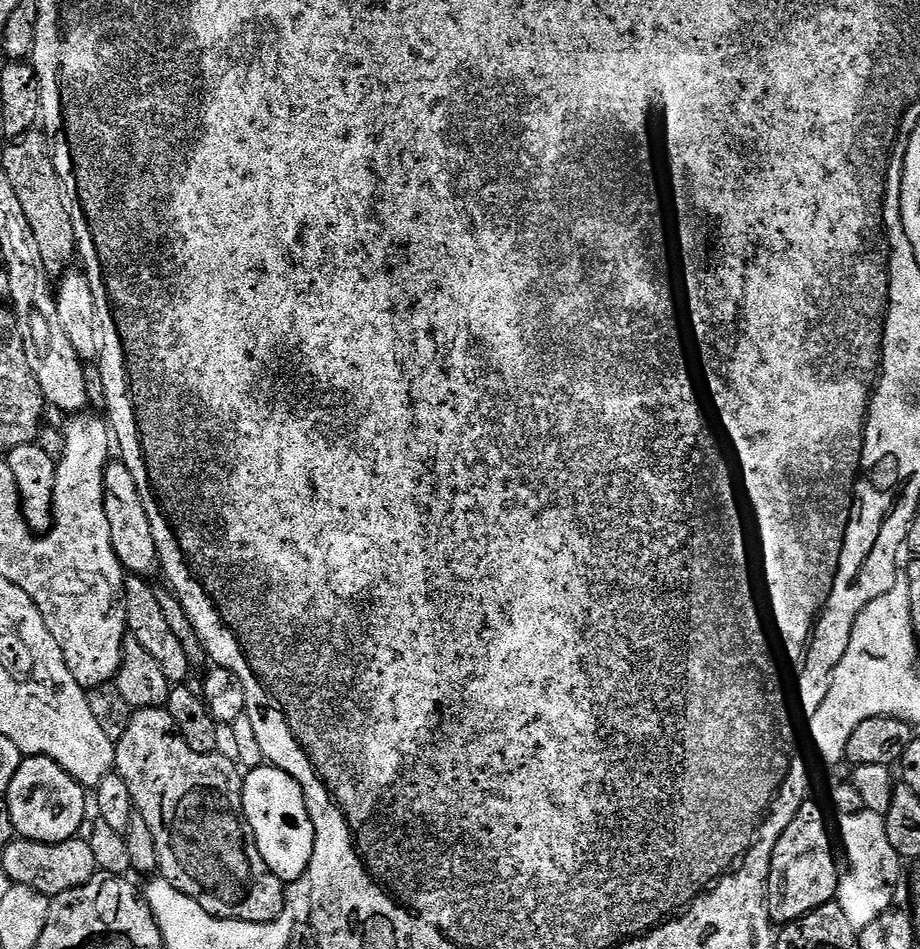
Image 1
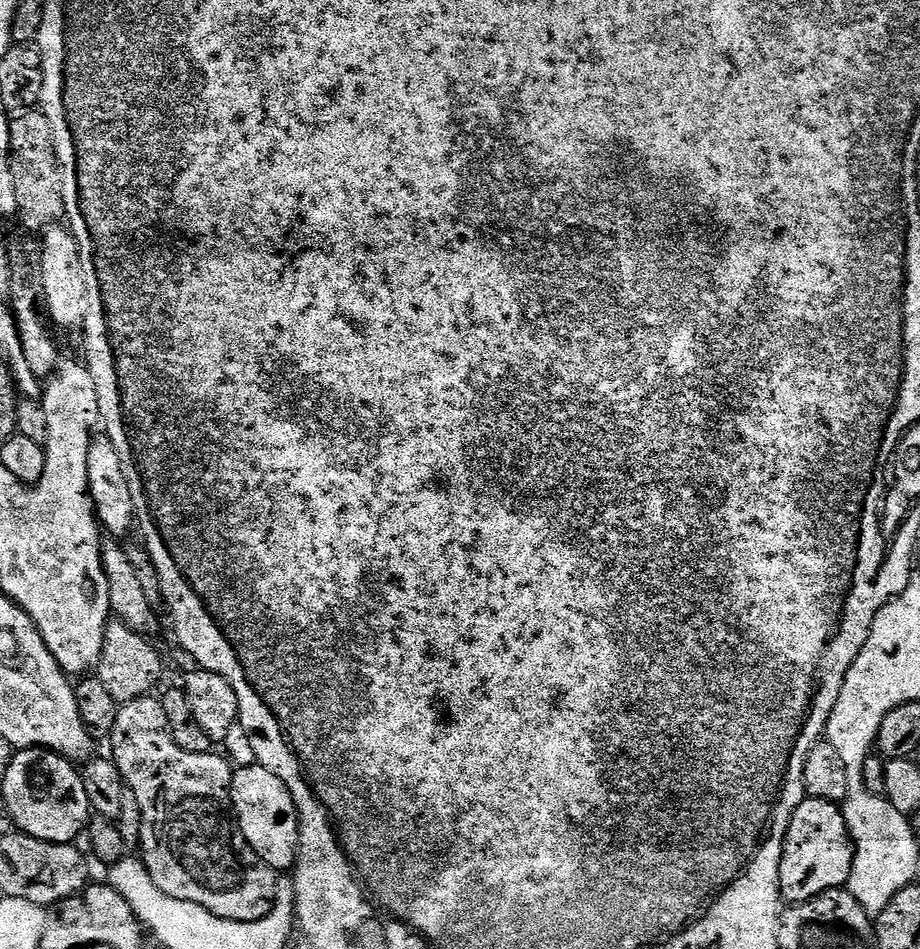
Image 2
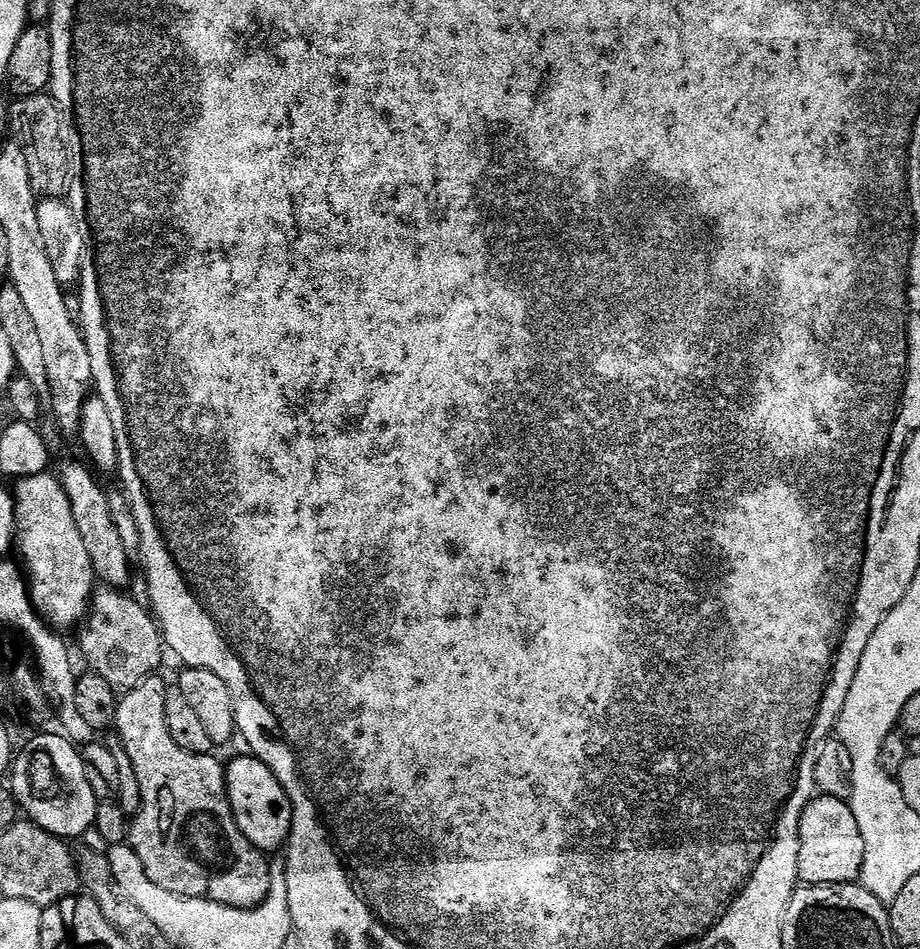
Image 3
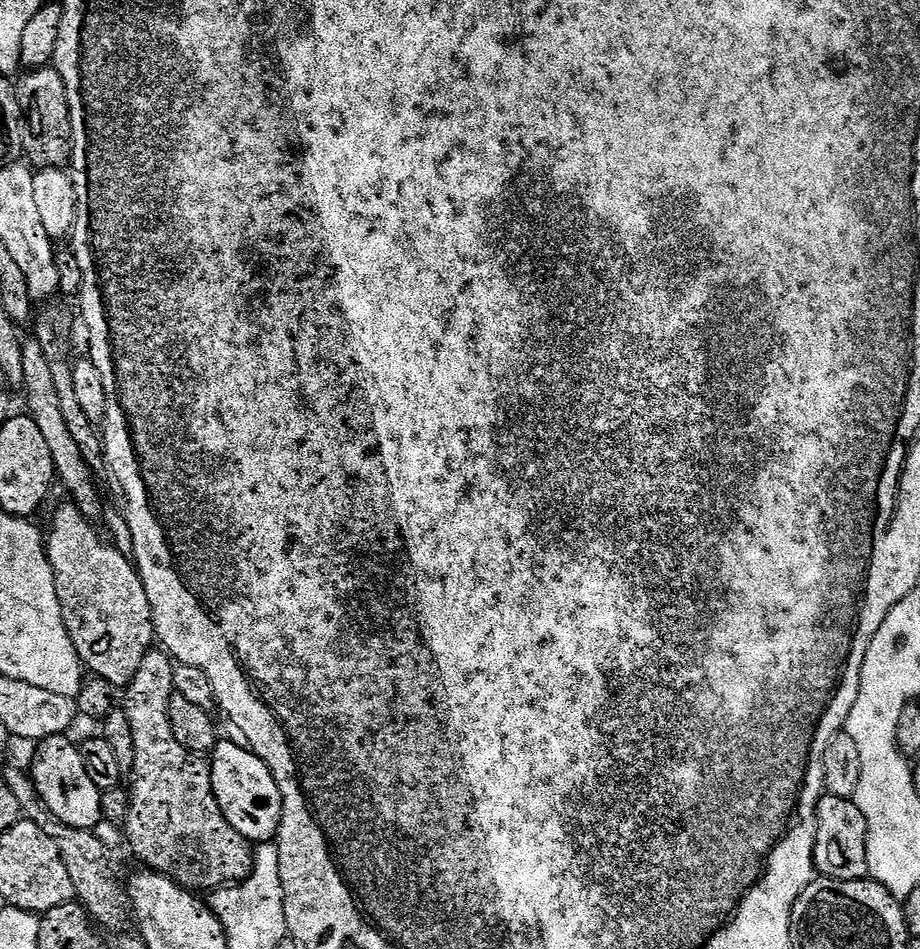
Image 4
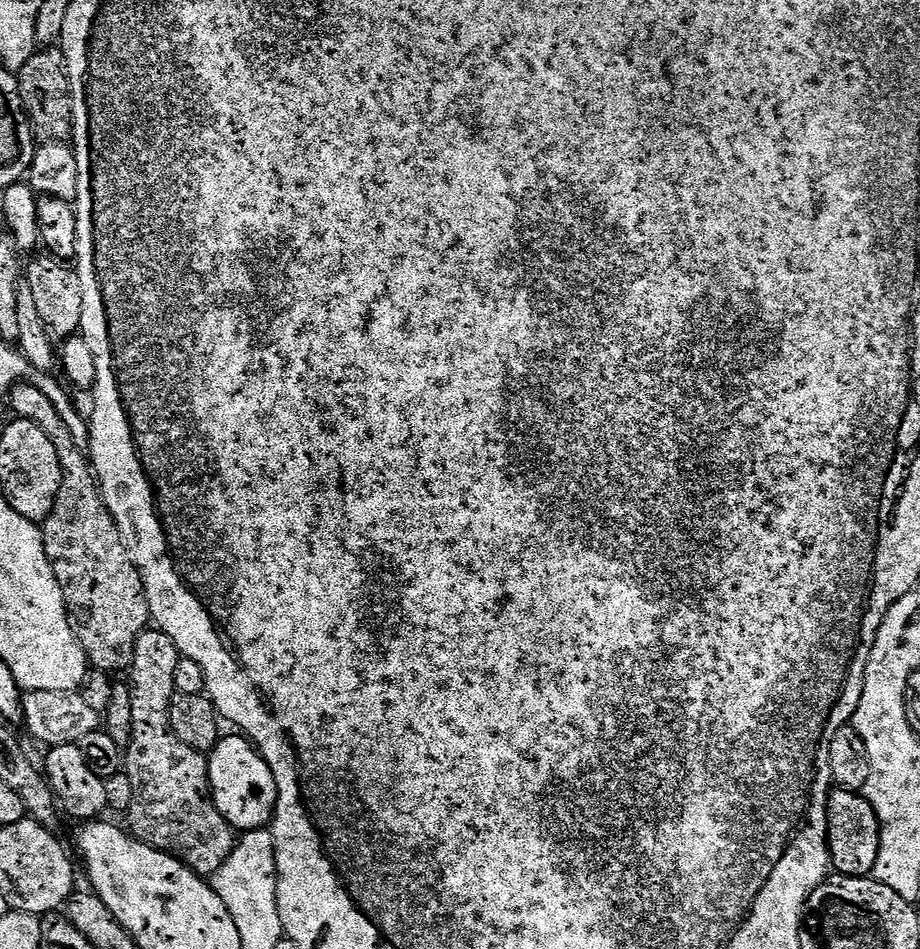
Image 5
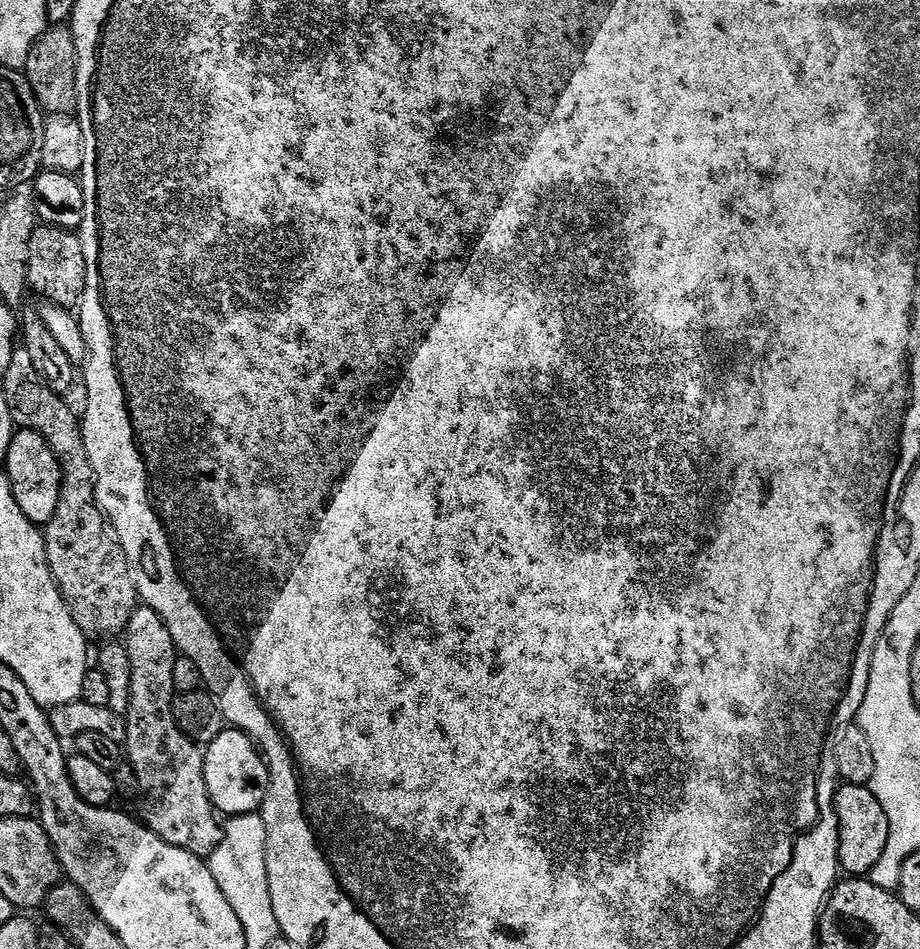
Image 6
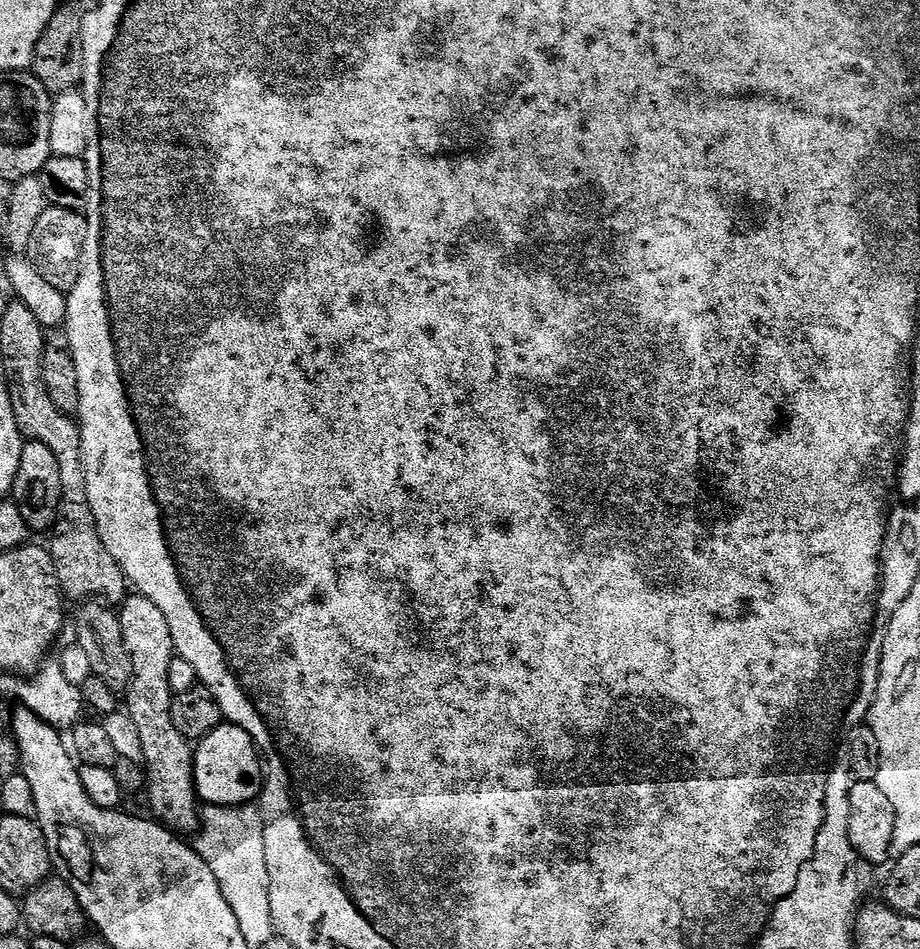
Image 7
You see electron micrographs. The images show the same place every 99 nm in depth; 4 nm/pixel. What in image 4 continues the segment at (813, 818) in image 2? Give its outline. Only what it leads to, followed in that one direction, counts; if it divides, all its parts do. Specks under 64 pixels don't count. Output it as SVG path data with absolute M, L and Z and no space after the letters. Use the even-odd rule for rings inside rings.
M827 794L820 797L816 807L816 841L814 862L821 877L830 880L863 880L868 876L866 842L868 827L862 810L858 810L855 799L847 800Z

